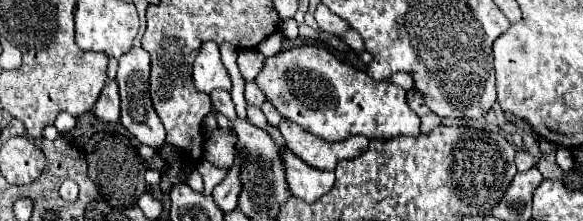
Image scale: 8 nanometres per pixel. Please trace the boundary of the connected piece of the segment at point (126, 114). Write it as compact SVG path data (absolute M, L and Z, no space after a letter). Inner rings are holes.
M133 46L127 54L119 58L119 72L117 72L117 84L121 94L121 124L145 146L151 146L155 152L159 152L165 144L165 128L153 110L151 96L149 96L149 56L143 48Z

